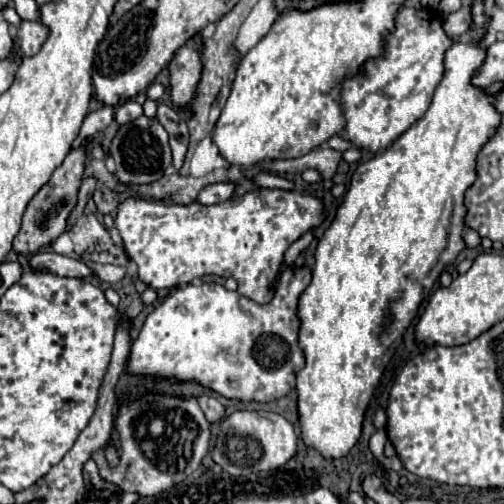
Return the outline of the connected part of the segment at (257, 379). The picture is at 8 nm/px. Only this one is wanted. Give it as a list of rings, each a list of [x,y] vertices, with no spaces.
[[[306,267],[286,269],[272,301],[264,305],[236,291],[226,291],[224,285],[218,283],[198,283],[178,289],[148,315],[138,339],[132,343],[128,371],[134,375],[194,379],[228,399],[272,401],[284,397],[290,389],[294,389],[294,373],[304,367],[304,355],[298,347],[300,321],[296,307],[300,293],[310,283],[310,277],[310,269]]]

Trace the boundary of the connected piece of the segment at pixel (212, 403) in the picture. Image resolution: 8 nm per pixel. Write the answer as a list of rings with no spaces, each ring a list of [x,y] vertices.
[[[198,395],[198,405],[202,407],[202,411],[210,423],[224,417],[224,407],[218,403],[218,399],[214,399],[210,395]]]

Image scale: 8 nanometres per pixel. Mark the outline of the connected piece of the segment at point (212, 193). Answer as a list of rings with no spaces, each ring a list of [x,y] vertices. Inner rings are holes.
[[[216,183],[216,185],[208,185],[204,187],[198,197],[196,197],[196,203],[200,205],[216,205],[216,203],[222,203],[226,201],[234,191],[234,183]]]

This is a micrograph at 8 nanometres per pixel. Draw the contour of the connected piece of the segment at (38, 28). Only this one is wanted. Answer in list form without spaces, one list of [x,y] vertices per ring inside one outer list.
[[[22,21],[16,29],[16,47],[20,49],[20,57],[32,57],[40,51],[40,45],[46,39],[46,27],[34,21]]]

